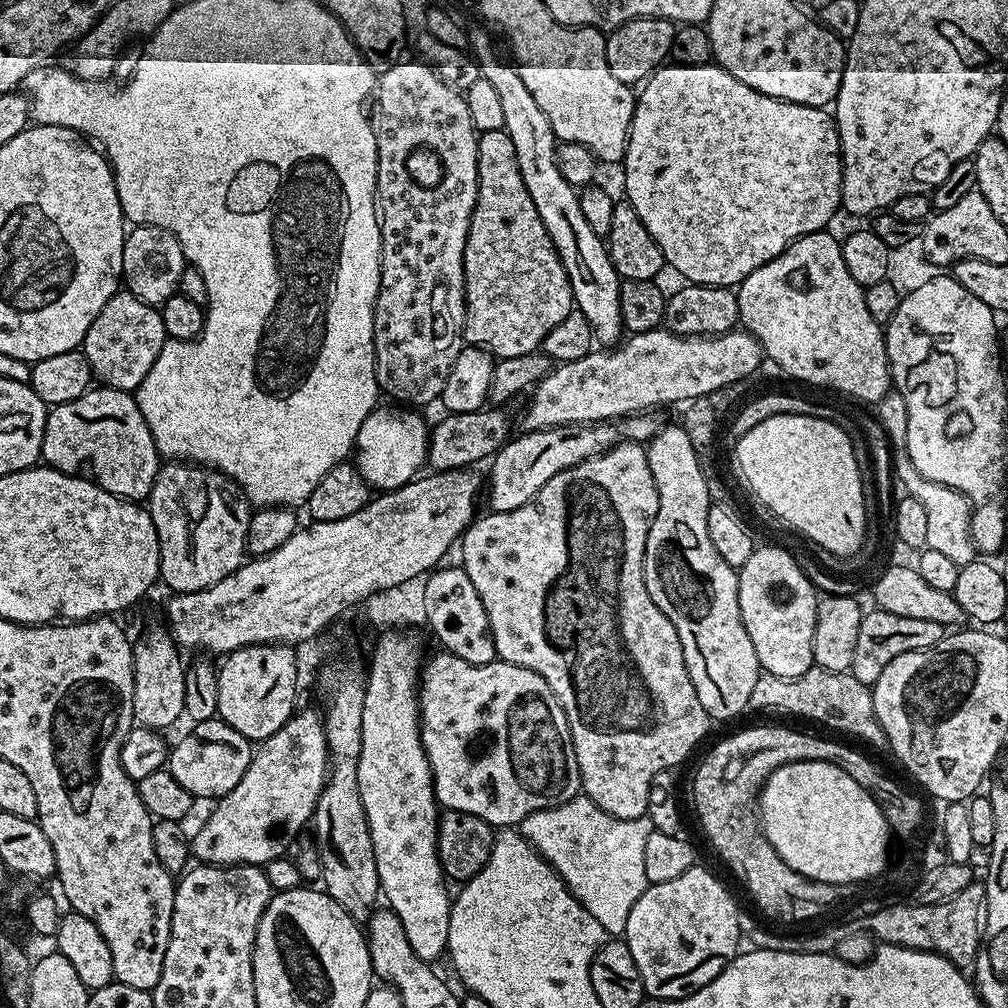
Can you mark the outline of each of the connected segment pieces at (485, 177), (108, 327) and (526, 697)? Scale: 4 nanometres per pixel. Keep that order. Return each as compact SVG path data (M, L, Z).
M502 130L479 133L476 165L478 194L464 251L464 342L508 362L518 355L535 353L543 345L546 334L574 311L572 287L550 234L546 234L546 226L542 226L542 218L538 218L530 190L526 190L526 182L522 182L514 142L510 142Z
M117 290L86 330L82 351L93 377L106 378L105 387L135 393L139 379L150 374L165 339L159 307L142 302L133 292Z
M445 650L439 651L439 653L429 661L428 659L425 661L418 681L421 717L420 740L424 743L424 755L427 756L428 765L432 771L436 803L439 807L449 812L474 814L493 826L516 826L521 820L525 820L530 814L534 814L538 810L565 804L568 800L581 795L578 758L574 754L574 742L570 734L568 719L558 702L558 698L550 690L546 678L542 678L534 670L501 660L495 660L486 663L486 665L472 665Z

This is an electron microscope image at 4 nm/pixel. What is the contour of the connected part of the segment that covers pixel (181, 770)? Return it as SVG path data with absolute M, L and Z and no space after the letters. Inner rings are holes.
M219 718L201 720L195 727L193 732L186 733L176 745L171 745L166 761L167 771L194 798L219 798L230 794L230 790L242 782L242 774L246 774L250 766L254 755L253 745L245 736L238 734L238 730Z

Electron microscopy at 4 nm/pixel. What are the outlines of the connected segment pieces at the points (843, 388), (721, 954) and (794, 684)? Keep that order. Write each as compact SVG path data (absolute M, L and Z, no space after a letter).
M821 230L801 236L787 250L770 262L758 266L735 289L739 323L743 331L760 344L760 351L768 356L788 376L812 386L826 386L853 398L857 392L866 392L863 405L874 406L891 391L891 368L886 354L883 325L880 325L866 307L864 288L850 278L842 258L841 241Z
M693 866L686 874L678 874L671 882L649 884L648 888L634 902L630 918L626 918L626 930L622 934L623 942L630 946L630 955L642 974L645 997L653 1000L677 1000L694 994L706 986L741 951L740 945L740 908L728 888L712 872L701 866Z
M813 666L806 670L806 674L794 678L764 672L758 682L754 682L754 694L750 694L748 708L756 712L785 712L788 716L801 716L816 724L837 728L848 736L857 736L868 744L884 740L884 731L874 714L872 689L869 685L858 682L851 671L835 672Z

